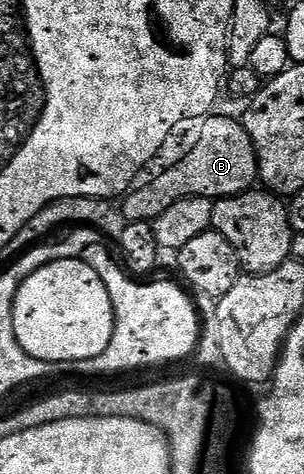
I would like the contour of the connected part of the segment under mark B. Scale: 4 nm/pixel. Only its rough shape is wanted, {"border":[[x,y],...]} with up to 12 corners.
{"border":[[239,118],[199,124],[181,163],[123,196],[123,218],[155,221],[183,199],[243,195],[256,150]]}

